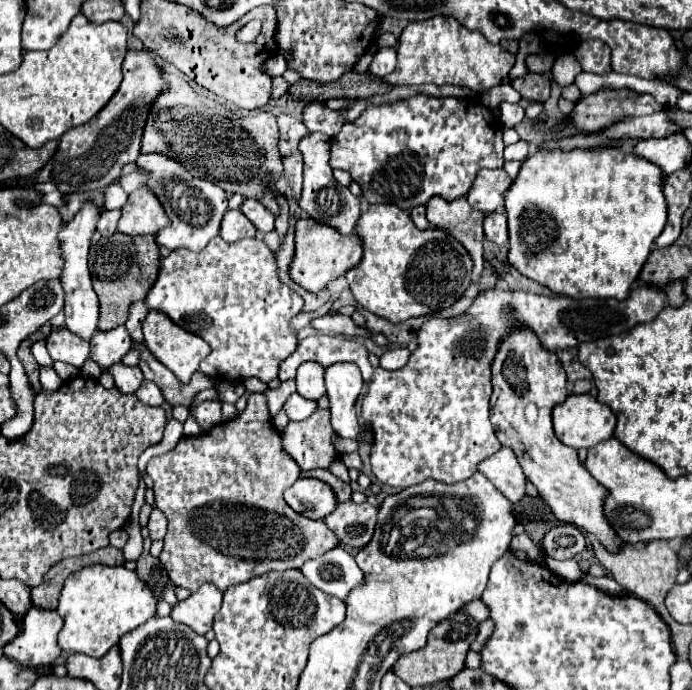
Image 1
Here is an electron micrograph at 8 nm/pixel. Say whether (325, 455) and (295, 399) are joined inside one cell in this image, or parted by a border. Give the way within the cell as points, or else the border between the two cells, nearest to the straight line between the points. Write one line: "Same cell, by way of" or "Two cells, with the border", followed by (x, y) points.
Two cells, with the border (290, 421), (305, 421), (305, 419), (312, 417), (313, 413), (316, 413), (318, 411), (318, 408)

